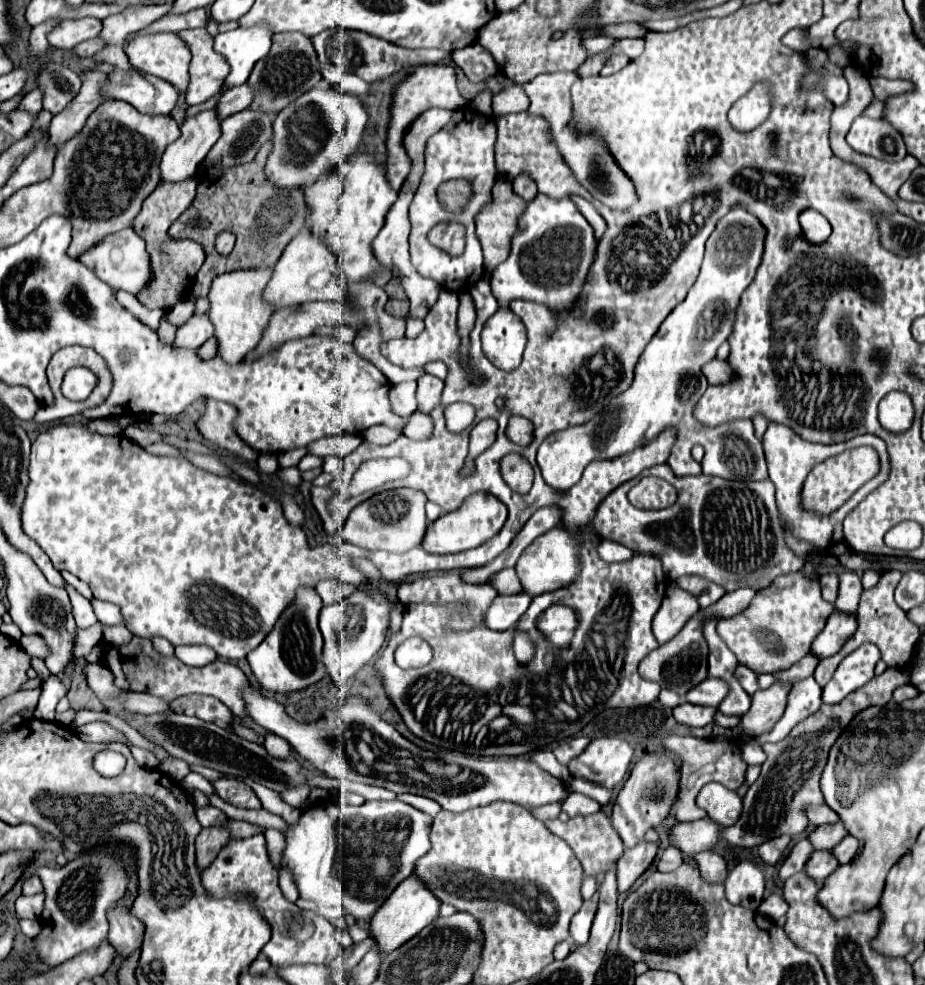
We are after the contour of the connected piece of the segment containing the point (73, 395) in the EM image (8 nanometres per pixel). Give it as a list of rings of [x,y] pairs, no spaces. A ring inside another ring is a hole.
[[[88,371],[86,377],[84,375],[70,375],[70,377],[64,379],[64,383],[62,383],[62,393],[70,401],[82,401],[82,399],[86,399],[92,393],[92,389],[96,387],[96,383],[98,383],[98,377],[92,371]]]

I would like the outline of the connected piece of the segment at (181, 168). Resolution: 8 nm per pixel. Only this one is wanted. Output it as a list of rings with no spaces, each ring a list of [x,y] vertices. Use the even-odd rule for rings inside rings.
[[[216,109],[200,111],[182,123],[182,137],[176,139],[162,155],[162,181],[184,181],[194,177],[212,145],[222,135]]]

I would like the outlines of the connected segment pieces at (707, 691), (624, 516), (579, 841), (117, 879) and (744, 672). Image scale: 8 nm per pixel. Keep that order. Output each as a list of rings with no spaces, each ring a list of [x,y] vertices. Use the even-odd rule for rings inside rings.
[[[704,679],[700,685],[692,687],[692,691],[688,691],[684,695],[684,699],[692,705],[710,705],[710,707],[718,707],[720,699],[724,699],[724,695],[728,693],[728,685],[724,681],[718,679]]]
[[[704,473],[692,475],[692,477],[676,477],[676,491],[678,491],[676,503],[656,511],[638,509],[628,501],[626,495],[634,485],[636,485],[636,479],[626,481],[624,485],[616,487],[600,503],[592,523],[588,525],[588,531],[596,533],[600,539],[622,543],[634,553],[652,551],[662,559],[664,571],[670,579],[678,579],[684,575],[704,575],[704,579],[712,579],[714,583],[728,587],[728,591],[734,591],[736,587],[752,587],[758,591],[768,587],[778,575],[800,571],[806,565],[806,559],[796,555],[784,539],[784,529],[780,525],[780,517],[776,509],[774,485],[770,479],[728,481],[728,479],[712,477]]]
[[[602,811],[594,813],[594,815],[576,815],[576,817],[572,817],[566,822],[562,822],[556,817],[556,819],[547,820],[545,825],[552,833],[562,837],[572,847],[572,851],[576,853],[576,857],[582,863],[584,877],[590,877],[590,875],[592,877],[602,877],[602,875],[606,875],[624,851],[624,845],[620,843],[620,837],[616,835],[616,831],[610,825],[610,819]]]
[[[90,851],[78,855],[60,869],[38,867],[36,875],[40,877],[46,893],[42,933],[36,937],[36,949],[44,963],[60,965],[88,949],[98,949],[108,941],[108,911],[124,897],[126,891],[126,871],[114,857]]]
[[[740,665],[736,669],[736,677],[740,679],[740,685],[744,687],[744,691],[748,691],[748,695],[754,695],[760,687],[758,687],[758,679],[756,679],[756,673],[744,665]]]

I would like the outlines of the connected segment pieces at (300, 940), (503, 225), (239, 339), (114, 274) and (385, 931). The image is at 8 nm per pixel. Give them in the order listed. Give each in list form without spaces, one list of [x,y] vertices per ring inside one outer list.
[[[264,835],[248,839],[232,839],[214,859],[214,863],[202,873],[204,887],[216,897],[228,897],[232,893],[246,893],[248,889],[256,895],[258,907],[264,911],[272,927],[272,939],[264,945],[262,953],[270,959],[272,967],[282,969],[290,965],[328,965],[338,957],[342,947],[334,939],[334,925],[314,911],[304,911],[296,903],[290,903],[278,887],[278,871],[268,861]]]
[[[496,183],[492,191],[494,201],[476,215],[476,235],[482,243],[484,268],[488,275],[508,257],[516,219],[526,207],[526,201],[512,191],[512,183]]]
[[[258,267],[258,269],[240,269],[232,273],[218,275],[212,281],[210,289],[210,319],[214,323],[214,335],[220,343],[220,357],[228,363],[236,363],[244,359],[262,339],[264,329],[268,327],[270,317],[276,313],[268,301],[264,301],[264,289],[272,277],[272,267]]]
[[[124,229],[124,231],[118,231],[116,235],[108,235],[108,239],[100,241],[96,247],[92,247],[84,255],[80,255],[80,261],[86,267],[90,267],[112,289],[122,289],[122,291],[128,291],[134,295],[138,295],[154,279],[146,243],[134,229]]]
[[[410,875],[408,879],[404,879],[404,883],[400,883],[400,887],[396,887],[394,895],[386,899],[386,903],[380,907],[380,913],[372,917],[370,933],[378,935],[376,947],[386,955],[396,947],[400,947],[402,943],[406,943],[408,939],[412,939],[414,935],[418,935],[418,931],[424,929],[428,923],[432,923],[438,917],[438,913],[440,913],[440,899],[428,889],[428,885],[418,875]]]

